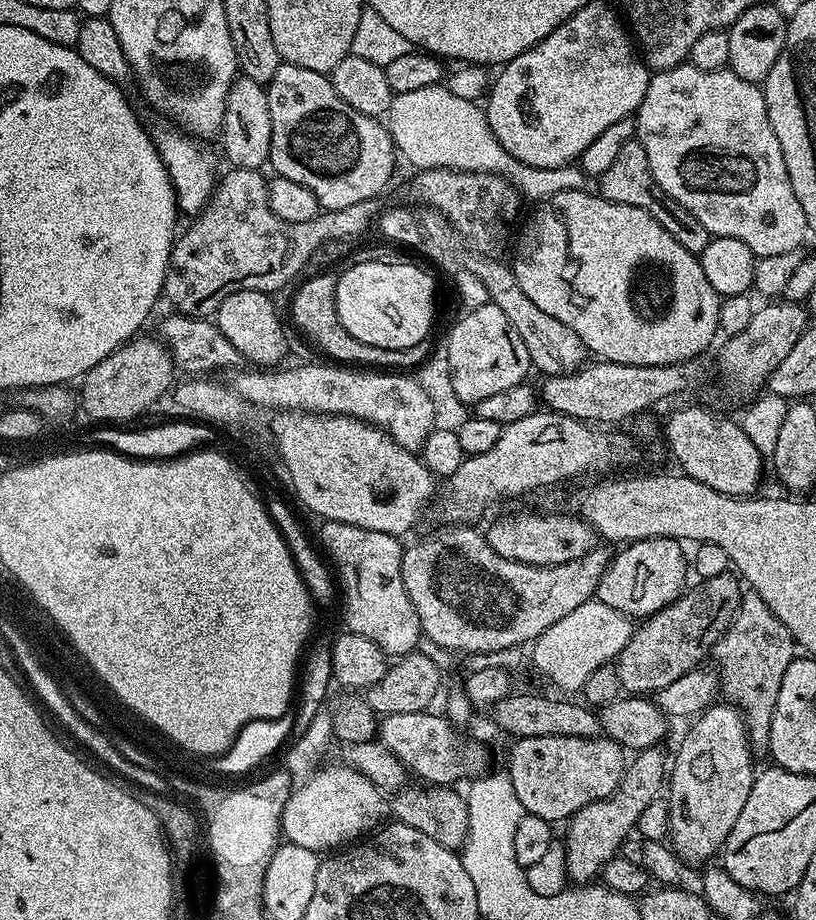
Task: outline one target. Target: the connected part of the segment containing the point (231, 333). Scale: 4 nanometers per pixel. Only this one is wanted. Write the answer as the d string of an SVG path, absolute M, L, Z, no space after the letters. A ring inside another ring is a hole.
M238 290L234 294L230 294L226 298L222 298L222 302L216 308L214 313L214 323L216 329L226 338L226 342L230 342L230 346L234 346L234 350L238 350L241 357L245 361L249 360L249 365L259 366L261 369L268 370L276 364L288 352L288 336L284 333L284 324L280 321L280 316L276 313L276 304L271 295L258 290Z

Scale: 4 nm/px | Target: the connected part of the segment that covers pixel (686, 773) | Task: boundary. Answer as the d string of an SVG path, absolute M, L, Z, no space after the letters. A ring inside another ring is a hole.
M717 702L691 721L688 733L680 740L676 748L676 761L670 764L670 779L666 784L666 803L670 810L670 847L680 858L681 865L709 863L712 855L723 849L730 830L734 830L734 822L738 822L738 814L742 814L742 806L746 806L746 798L750 798L750 790L754 779L752 755L754 749L748 738L748 726L744 713L735 704Z

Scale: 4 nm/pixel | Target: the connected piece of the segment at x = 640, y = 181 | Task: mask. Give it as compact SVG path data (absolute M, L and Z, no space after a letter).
M634 138L626 142L626 146L622 146L606 174L599 176L598 184L598 194L603 200L622 206L638 206L638 210L646 210L646 214L650 214L663 228L670 230L670 234L674 234L675 240L686 246L686 250L697 254L706 250L710 239L706 226L702 226L702 222L698 222L698 218L694 218L694 214L690 214L686 206L670 198L670 194L666 194L666 190L662 190L658 182L654 182L654 174L650 174L650 162L646 159L646 150L642 150L639 140Z

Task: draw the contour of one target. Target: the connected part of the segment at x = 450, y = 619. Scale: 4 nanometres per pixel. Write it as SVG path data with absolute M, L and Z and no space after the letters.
M464 526L468 528L448 528L445 532L436 532L433 536L428 536L425 540L420 540L417 544L408 544L404 549L404 557L401 558L401 574L404 582L406 594L409 595L410 602L413 603L414 610L418 614L418 622L420 623L421 633L425 637L432 639L440 648L449 648L452 652L504 652L507 648L516 648L519 644L525 646L531 645L546 630L550 630L550 626L554 626L554 622L566 618L566 614L571 614L578 606L582 606L582 602L593 599L598 590L598 582L602 578L602 574L606 574L608 569L608 561L610 552L600 548L604 546L594 546L586 554L582 554L582 558L574 558L570 562L562 562L554 566L534 566L533 564L523 564L517 560L510 558L502 558L502 554L498 554L490 546L487 535L483 531L475 532L475 527Z

